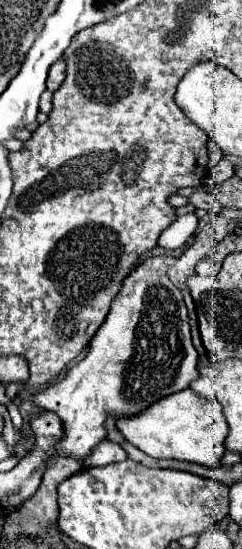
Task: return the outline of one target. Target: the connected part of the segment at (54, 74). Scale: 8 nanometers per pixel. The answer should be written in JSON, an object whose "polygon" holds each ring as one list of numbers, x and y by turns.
{"polygon":[[60,58,58,62,54,62,54,66,50,66,50,80,46,82,48,90,50,92,58,90,60,84,64,82,64,76,66,76,66,64,64,64,64,58]]}

